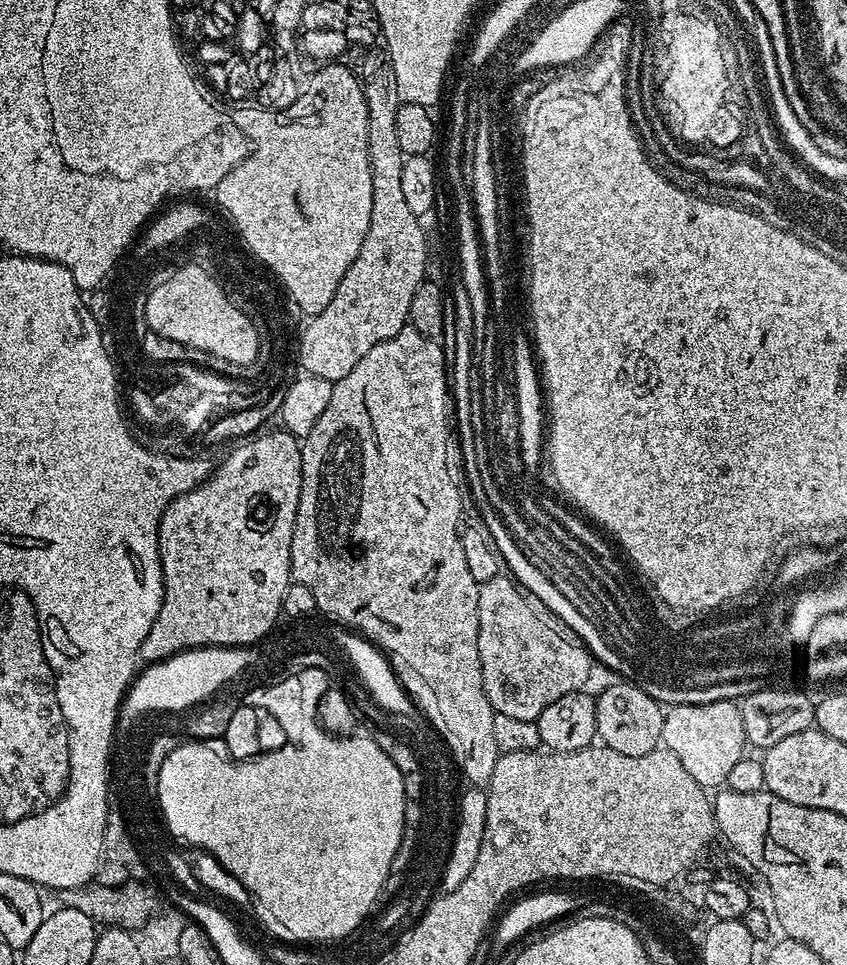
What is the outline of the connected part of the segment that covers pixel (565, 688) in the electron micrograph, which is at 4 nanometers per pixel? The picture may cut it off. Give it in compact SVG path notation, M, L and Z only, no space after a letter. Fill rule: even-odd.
M508 574L480 585L478 658L482 662L482 686L496 714L530 721L537 720L562 694L581 691L594 665L594 657L580 635Z

